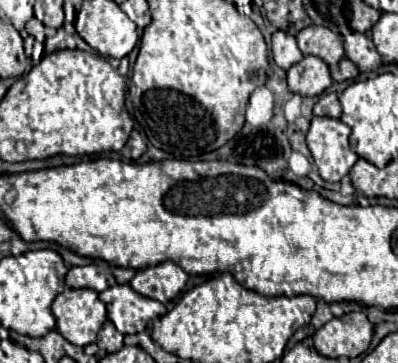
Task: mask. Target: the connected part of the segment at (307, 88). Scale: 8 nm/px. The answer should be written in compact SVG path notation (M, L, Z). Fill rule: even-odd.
M304 56L288 70L286 76L290 92L300 96L318 96L332 84L330 70L318 56Z

